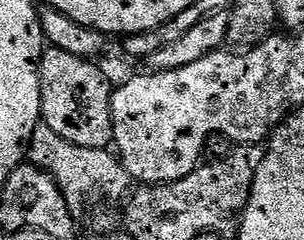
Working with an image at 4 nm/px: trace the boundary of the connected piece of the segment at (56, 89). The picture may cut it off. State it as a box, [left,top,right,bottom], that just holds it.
[39,47,113,148]

